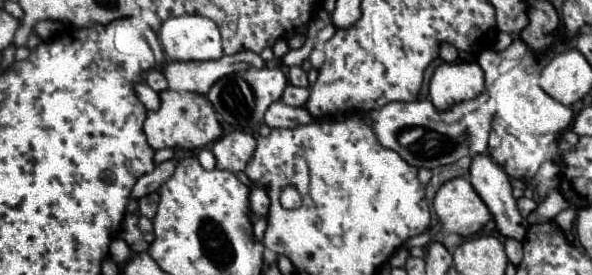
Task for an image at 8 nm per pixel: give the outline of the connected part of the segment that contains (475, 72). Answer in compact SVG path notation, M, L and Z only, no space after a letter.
M456 59L442 63L430 81L430 101L438 111L466 99L474 99L484 91L484 71L476 61Z

